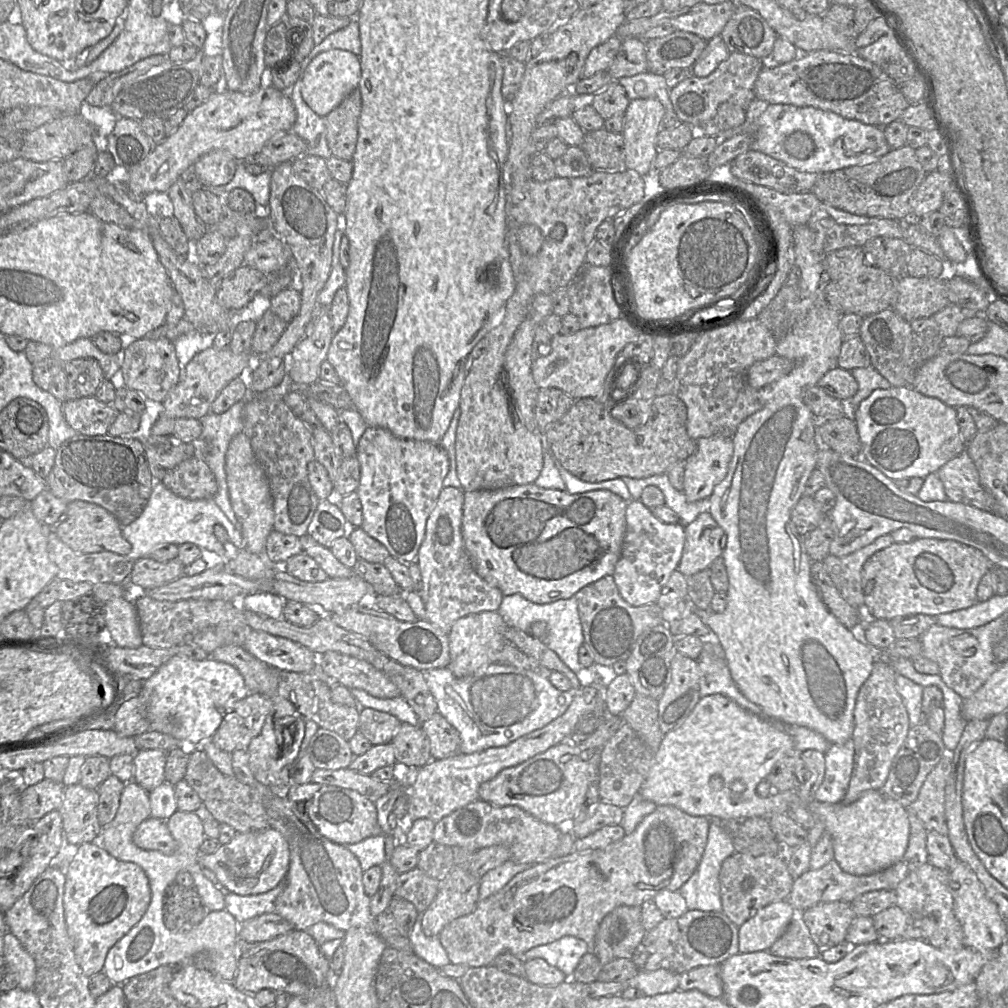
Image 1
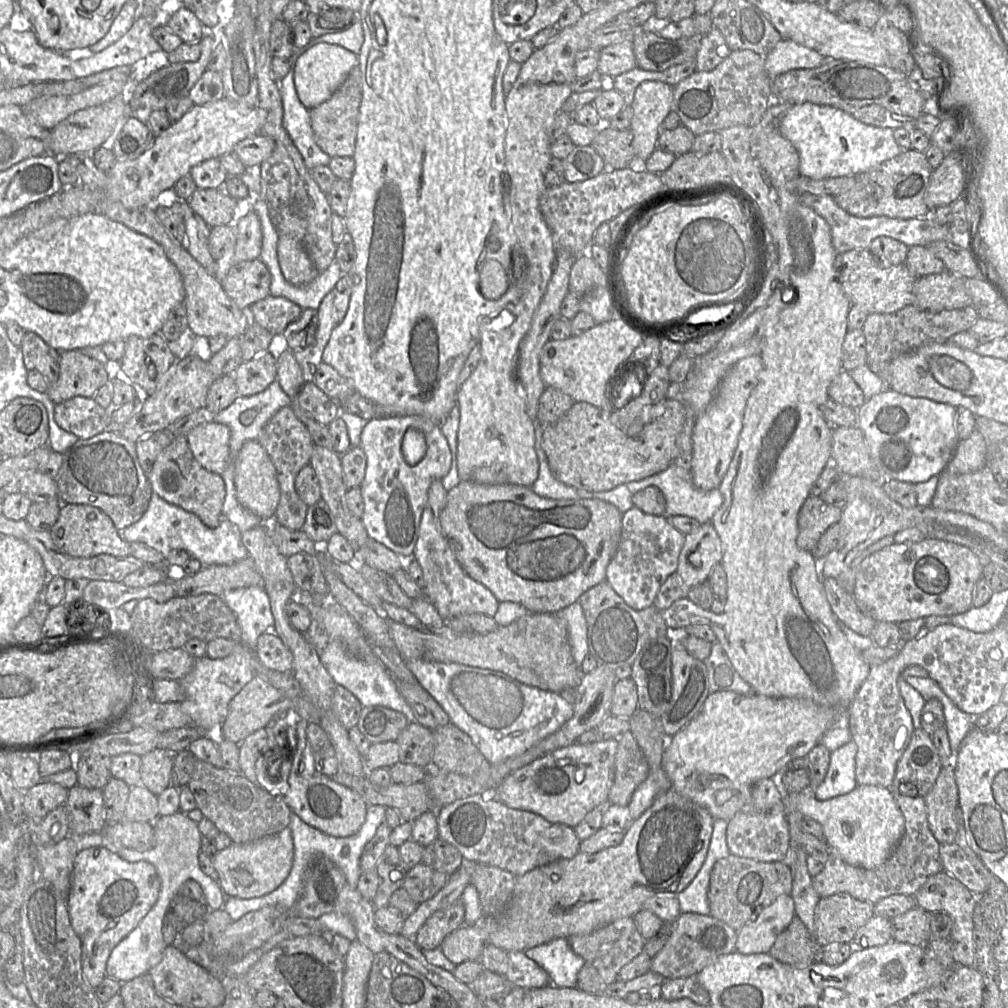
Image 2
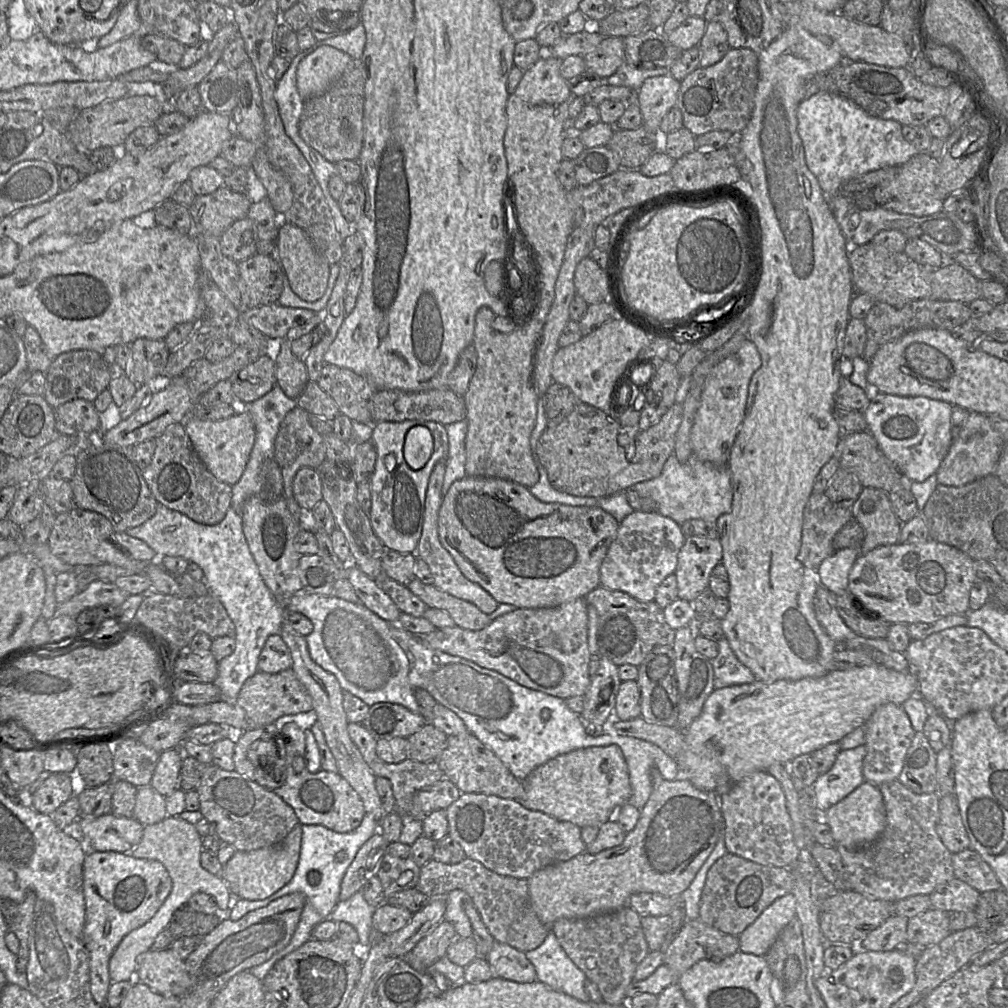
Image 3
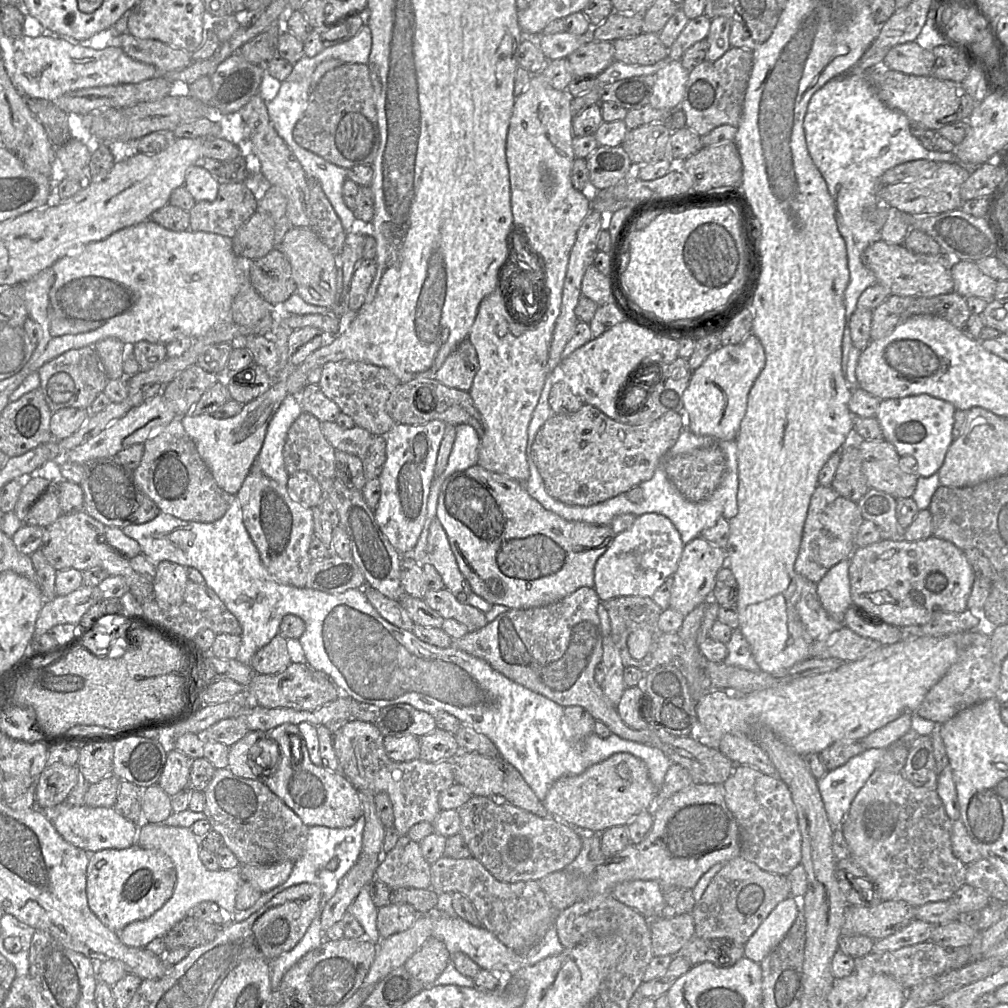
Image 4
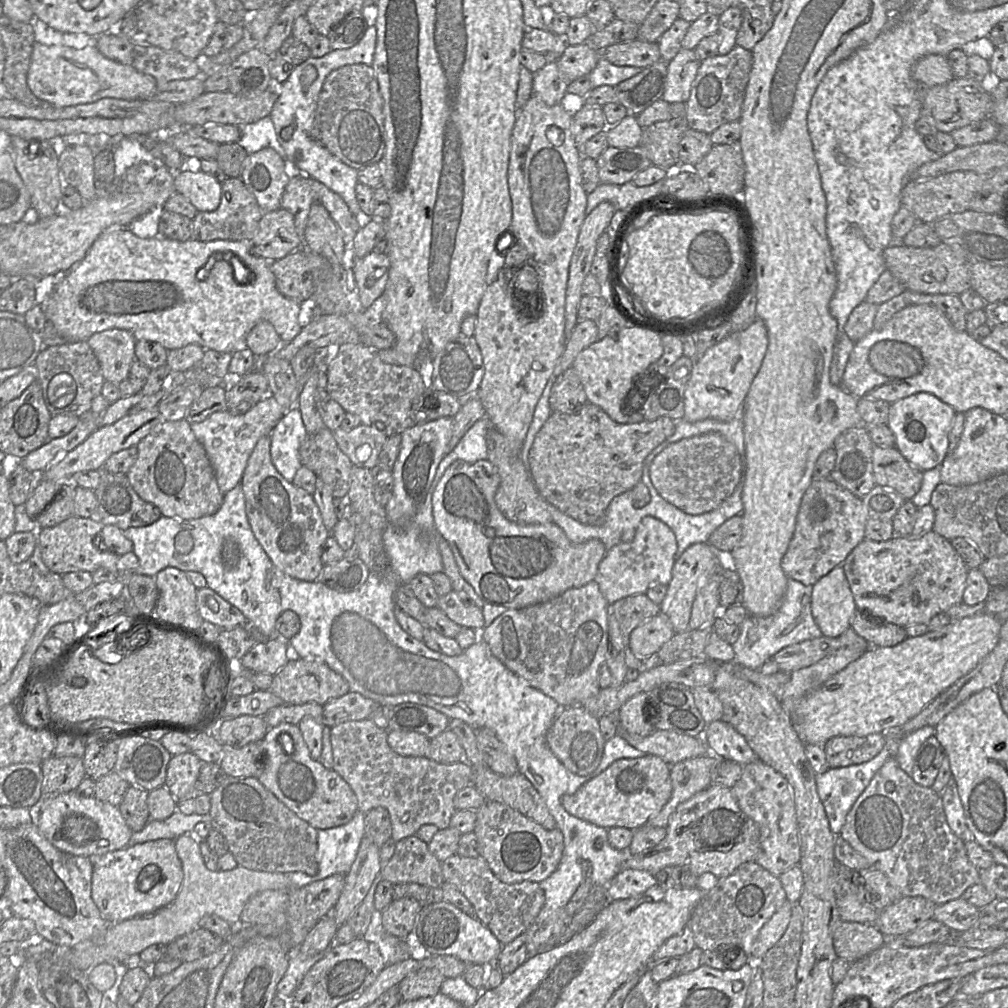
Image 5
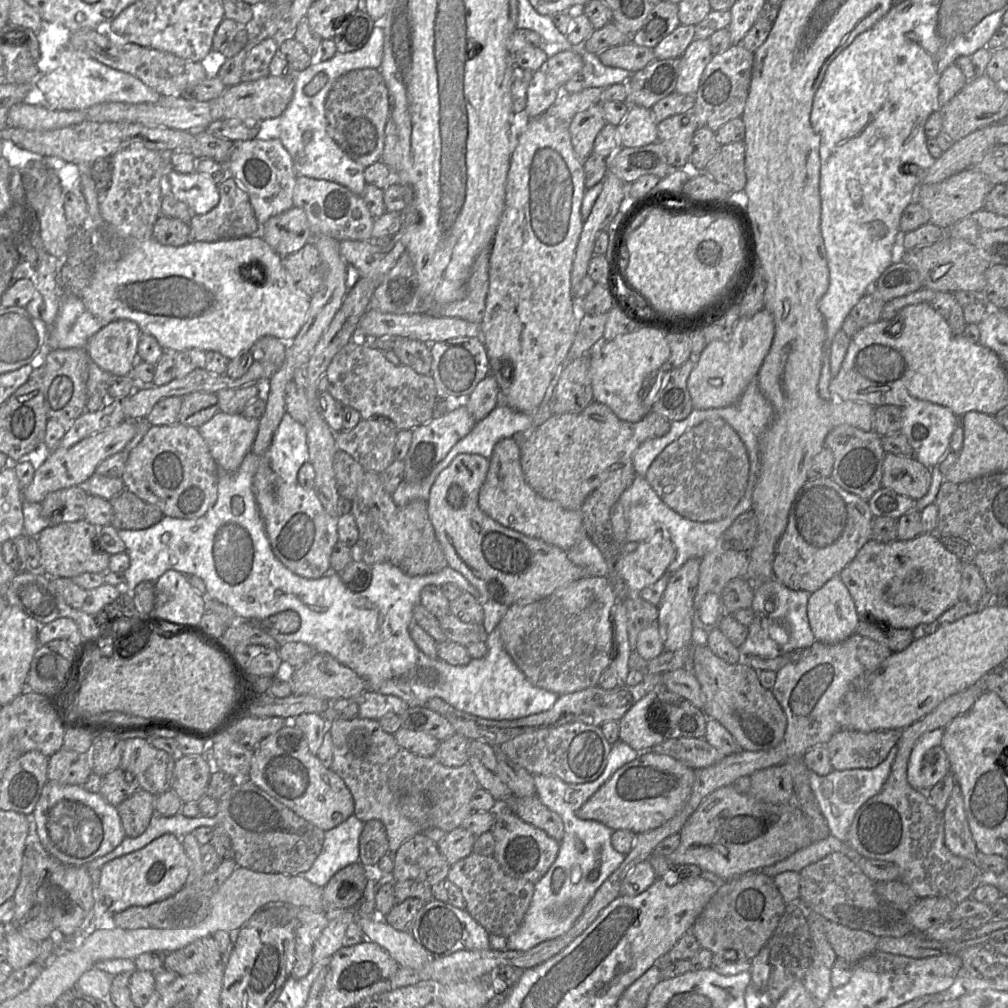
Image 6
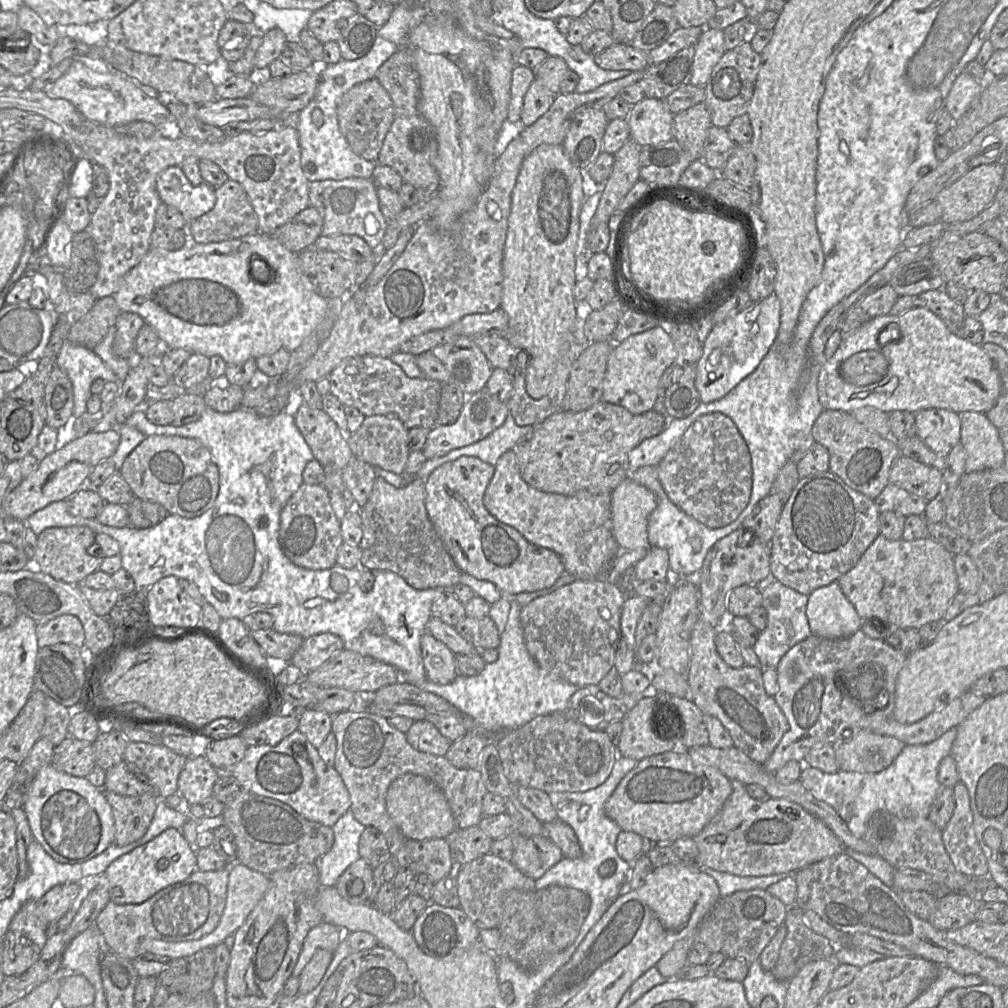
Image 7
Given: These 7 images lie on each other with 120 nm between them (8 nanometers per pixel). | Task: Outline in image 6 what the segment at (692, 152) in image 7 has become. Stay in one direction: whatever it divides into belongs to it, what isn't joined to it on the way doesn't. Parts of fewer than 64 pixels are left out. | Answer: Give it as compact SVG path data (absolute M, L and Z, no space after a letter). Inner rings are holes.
M693 108L685 113L670 116L657 124L657 141L663 145L668 164L673 168L682 168L689 161L692 138L698 127Z

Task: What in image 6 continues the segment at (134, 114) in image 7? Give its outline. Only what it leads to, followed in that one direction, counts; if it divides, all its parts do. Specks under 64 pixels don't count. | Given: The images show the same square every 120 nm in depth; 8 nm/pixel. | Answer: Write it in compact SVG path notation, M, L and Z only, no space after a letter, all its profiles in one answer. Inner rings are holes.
M65 49L61 53L59 65L54 71L38 76L34 92L44 105L53 110L82 110L105 102L156 103L163 97L137 77L73 49Z

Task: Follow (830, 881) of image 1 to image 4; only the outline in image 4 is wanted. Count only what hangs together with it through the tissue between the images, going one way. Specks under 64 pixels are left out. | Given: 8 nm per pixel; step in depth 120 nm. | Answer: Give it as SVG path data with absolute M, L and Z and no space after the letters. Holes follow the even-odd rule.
M876 768L852 801L840 829L849 847L850 858L872 880L880 900L901 900L918 907L929 902L949 900L966 884L966 865L952 851L952 822L935 789L915 787L902 773Z

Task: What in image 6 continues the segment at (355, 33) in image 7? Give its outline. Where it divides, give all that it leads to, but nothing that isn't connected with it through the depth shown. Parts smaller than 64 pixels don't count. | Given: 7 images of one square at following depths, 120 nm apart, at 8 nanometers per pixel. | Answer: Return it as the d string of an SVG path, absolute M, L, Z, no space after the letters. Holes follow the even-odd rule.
M357 10L336 29L333 38L339 53L361 49L369 40L375 21L366 11Z

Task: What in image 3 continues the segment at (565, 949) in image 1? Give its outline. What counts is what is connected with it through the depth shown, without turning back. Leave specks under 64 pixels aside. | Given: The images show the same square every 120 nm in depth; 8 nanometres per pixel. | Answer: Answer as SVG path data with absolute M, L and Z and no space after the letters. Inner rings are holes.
M552 931L548 933L545 940L537 948L525 952L525 956L535 967L537 981L543 982L552 989L566 993L580 1001L591 1001L584 988L585 974L568 957Z

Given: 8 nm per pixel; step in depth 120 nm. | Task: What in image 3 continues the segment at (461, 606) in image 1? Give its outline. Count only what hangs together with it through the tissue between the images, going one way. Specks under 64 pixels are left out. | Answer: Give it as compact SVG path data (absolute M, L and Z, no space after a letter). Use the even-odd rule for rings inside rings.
M445 461L438 462L431 472L426 499L424 522L420 541L416 550L411 553L415 558L421 558L427 563L434 578L434 586L439 590L446 592L456 598L465 600L474 604L486 615L491 614L498 607L498 603L476 583L469 581L459 570L450 553L442 546L438 534L438 512L443 501L442 484L445 475Z

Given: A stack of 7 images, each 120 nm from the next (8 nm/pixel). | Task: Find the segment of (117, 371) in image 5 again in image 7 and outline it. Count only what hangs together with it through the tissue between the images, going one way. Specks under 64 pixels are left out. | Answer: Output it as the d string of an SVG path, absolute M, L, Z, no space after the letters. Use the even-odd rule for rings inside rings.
M122 312L115 323L116 334L112 349L120 358L128 358L135 352L135 341L139 330L145 324L143 318L132 312Z

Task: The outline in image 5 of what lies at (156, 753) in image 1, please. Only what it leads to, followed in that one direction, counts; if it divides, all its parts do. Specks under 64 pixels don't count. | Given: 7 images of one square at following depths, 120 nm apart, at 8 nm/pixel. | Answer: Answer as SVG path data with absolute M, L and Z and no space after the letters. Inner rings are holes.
M191 752L172 756L164 786L177 802L196 794L195 786L202 764L200 759Z

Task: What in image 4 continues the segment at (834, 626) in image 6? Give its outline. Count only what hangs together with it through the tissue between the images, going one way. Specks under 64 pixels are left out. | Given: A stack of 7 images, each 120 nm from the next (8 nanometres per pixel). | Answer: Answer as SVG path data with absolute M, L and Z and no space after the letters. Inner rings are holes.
M850 559L834 565L817 583L820 603L828 615L839 623L844 623L847 609L852 606L849 580Z

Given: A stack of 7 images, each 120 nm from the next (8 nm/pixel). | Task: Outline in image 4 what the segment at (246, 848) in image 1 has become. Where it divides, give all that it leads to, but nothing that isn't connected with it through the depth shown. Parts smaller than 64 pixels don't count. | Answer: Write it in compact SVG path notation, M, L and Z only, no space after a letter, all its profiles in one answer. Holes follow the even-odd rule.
M283 861L270 865L240 864L238 869L242 879L261 893L283 884L291 874L293 861Z

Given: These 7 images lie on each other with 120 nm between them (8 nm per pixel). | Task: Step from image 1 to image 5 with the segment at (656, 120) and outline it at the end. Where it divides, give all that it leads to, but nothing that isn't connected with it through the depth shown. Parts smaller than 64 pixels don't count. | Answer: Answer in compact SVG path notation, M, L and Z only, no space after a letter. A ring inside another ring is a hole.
M683 49L667 63L667 77L662 100L686 103L701 61L693 49Z

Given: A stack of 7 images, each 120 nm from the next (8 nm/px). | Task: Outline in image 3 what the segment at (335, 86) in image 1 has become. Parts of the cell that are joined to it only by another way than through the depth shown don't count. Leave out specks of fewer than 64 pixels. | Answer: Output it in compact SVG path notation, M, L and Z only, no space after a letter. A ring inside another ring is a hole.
M324 45L303 58L297 67L298 93L306 101L324 94L339 79L352 58L345 52Z

